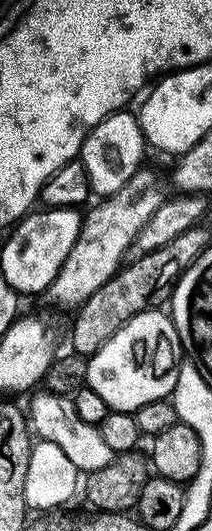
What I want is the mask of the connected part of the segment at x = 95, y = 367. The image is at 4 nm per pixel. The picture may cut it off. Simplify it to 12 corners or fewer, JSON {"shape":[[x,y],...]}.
{"shape":[[161,309],[91,356],[87,386],[130,413],[172,396],[181,342]]}

